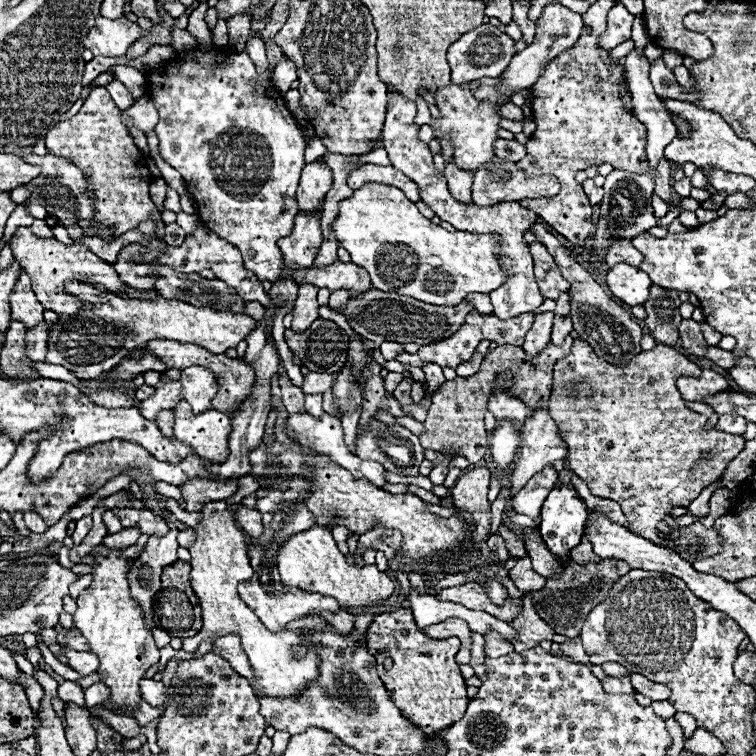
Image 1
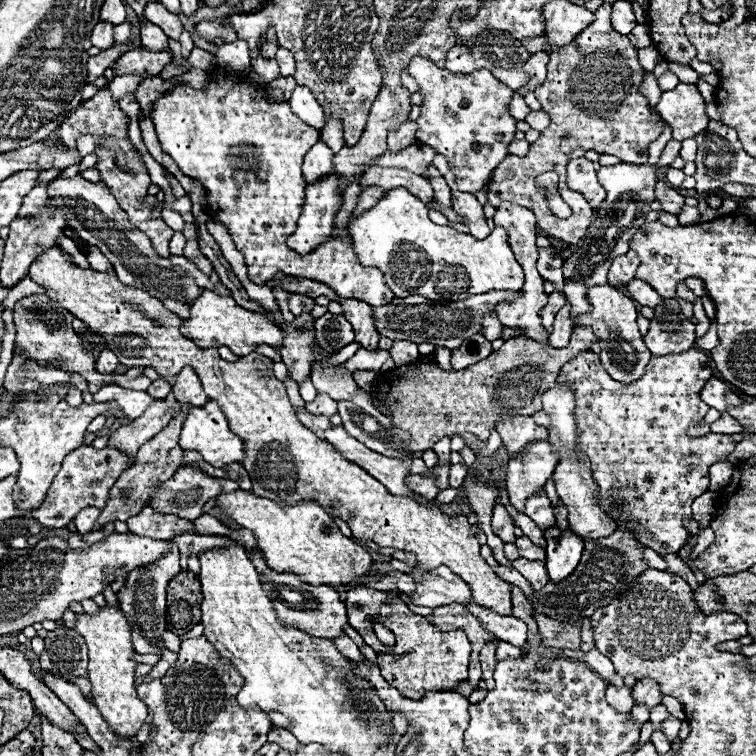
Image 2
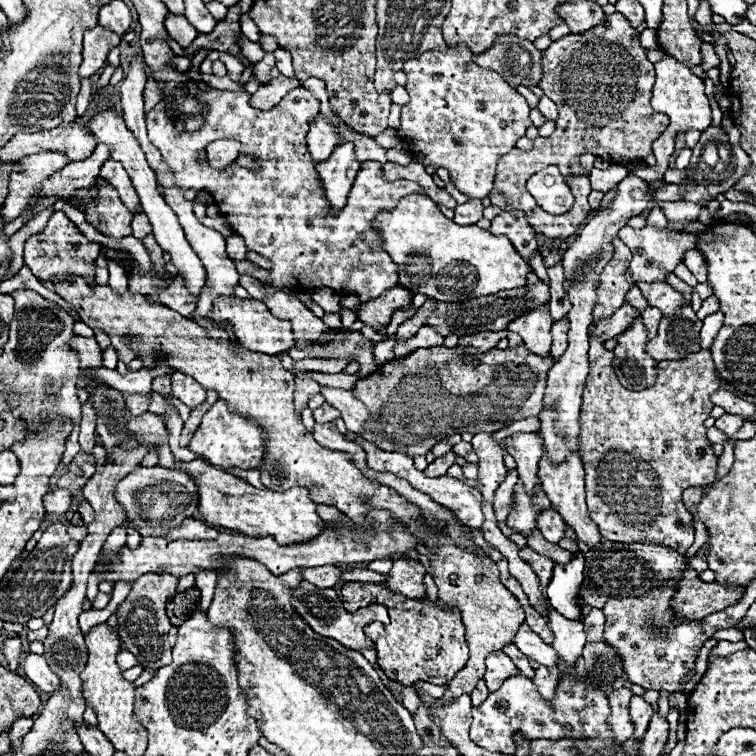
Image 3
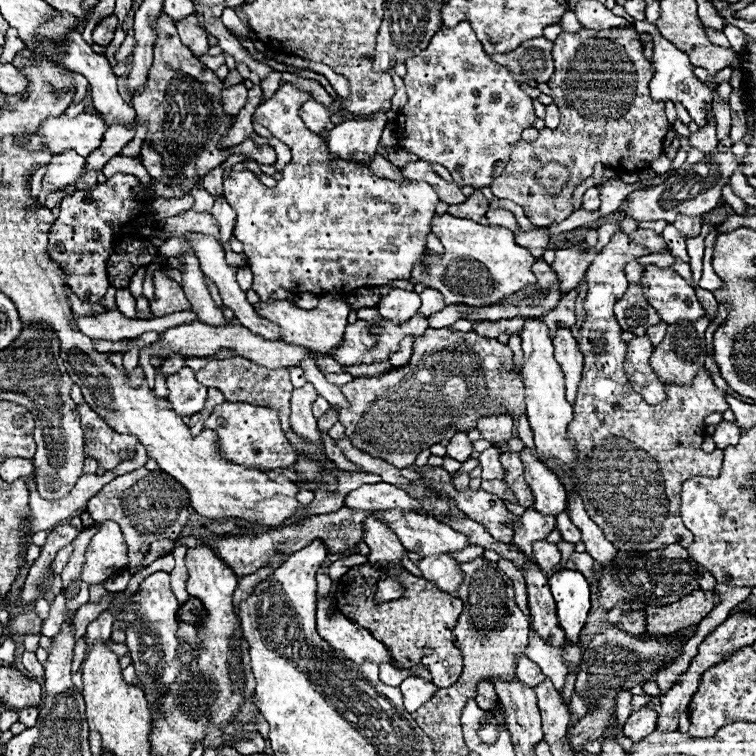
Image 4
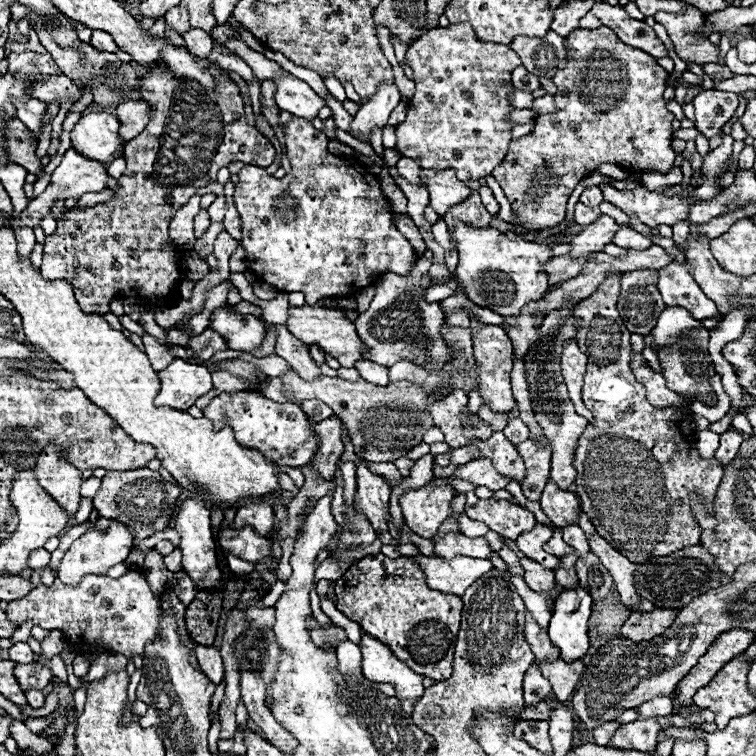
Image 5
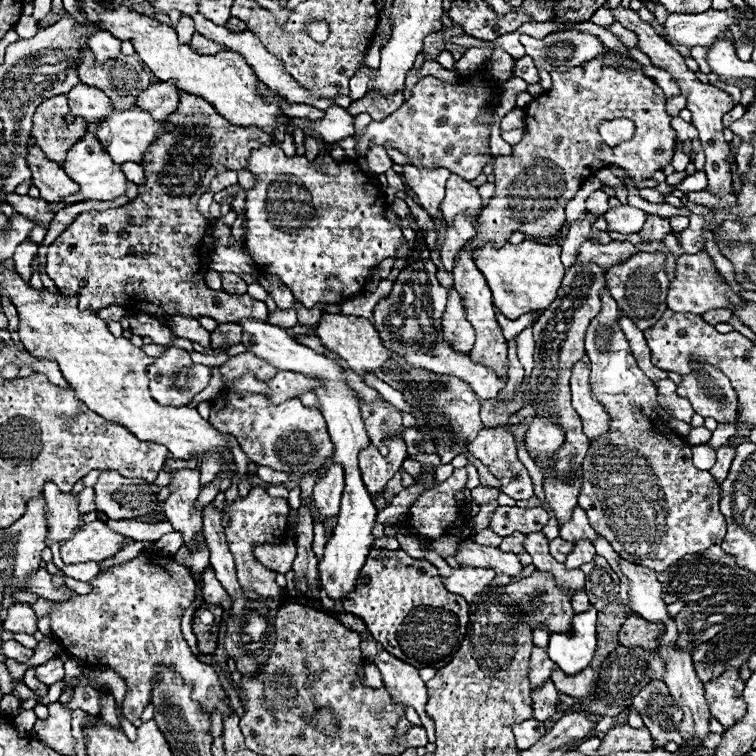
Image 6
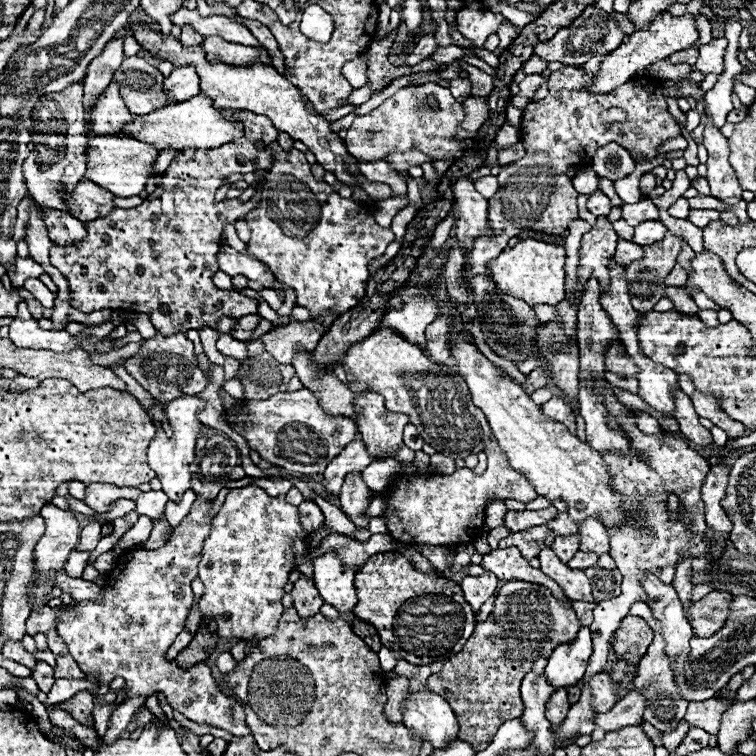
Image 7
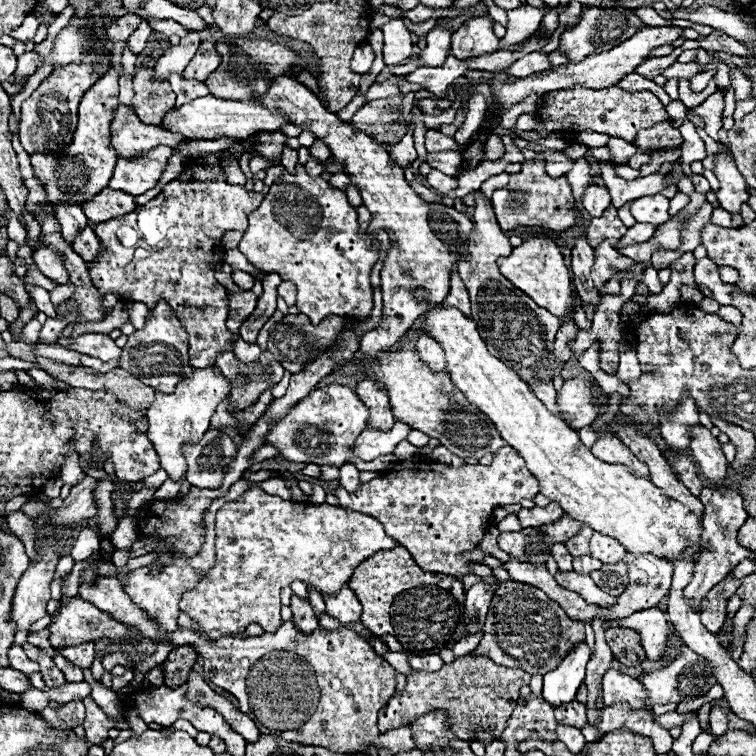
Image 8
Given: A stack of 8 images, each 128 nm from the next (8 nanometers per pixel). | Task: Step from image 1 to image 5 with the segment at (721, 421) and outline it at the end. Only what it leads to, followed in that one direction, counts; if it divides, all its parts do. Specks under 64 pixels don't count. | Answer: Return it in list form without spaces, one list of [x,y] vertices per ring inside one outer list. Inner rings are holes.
[[[726,430],[724,434],[720,434],[720,446],[718,446],[718,450],[716,450],[716,458],[722,462],[722,464],[726,464],[726,462],[730,462],[730,460],[734,460],[734,454],[738,452],[738,446],[742,444],[742,434],[740,432],[736,432],[736,430]]]

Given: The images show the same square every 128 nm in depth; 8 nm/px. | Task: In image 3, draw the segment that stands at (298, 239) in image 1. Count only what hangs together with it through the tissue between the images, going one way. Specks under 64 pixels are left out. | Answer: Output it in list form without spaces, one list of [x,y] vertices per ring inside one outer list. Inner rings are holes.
[[[344,142],[334,152],[326,162],[320,162],[316,166],[318,178],[322,180],[324,196],[332,208],[332,212],[340,212],[346,206],[348,192],[352,188],[352,182],[360,170],[360,164],[354,158],[354,144]]]

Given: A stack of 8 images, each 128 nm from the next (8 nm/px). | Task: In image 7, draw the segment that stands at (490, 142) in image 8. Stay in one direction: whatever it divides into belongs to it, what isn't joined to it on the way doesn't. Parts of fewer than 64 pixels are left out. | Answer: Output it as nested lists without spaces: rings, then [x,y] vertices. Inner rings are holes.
[[[504,124],[504,126],[498,130],[496,138],[494,138],[494,144],[496,144],[496,146],[502,146],[502,148],[512,146],[512,144],[516,144],[516,142],[520,142],[518,128],[514,128],[514,126],[510,126],[510,124]]]

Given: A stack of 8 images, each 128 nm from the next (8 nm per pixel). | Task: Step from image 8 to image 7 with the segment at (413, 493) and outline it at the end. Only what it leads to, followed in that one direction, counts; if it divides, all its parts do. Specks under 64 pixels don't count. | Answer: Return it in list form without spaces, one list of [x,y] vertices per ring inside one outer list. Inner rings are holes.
[[[490,440],[486,444],[486,456],[488,456],[488,466],[486,474],[482,476],[474,476],[470,472],[470,468],[460,468],[450,476],[438,476],[438,474],[428,474],[426,478],[410,474],[408,476],[400,476],[394,482],[394,490],[390,492],[386,504],[388,508],[384,510],[384,520],[388,526],[388,532],[392,534],[394,540],[404,542],[404,544],[426,544],[426,546],[448,546],[448,544],[470,544],[476,540],[476,536],[480,534],[482,526],[484,526],[484,508],[486,508],[486,496],[494,494],[500,500],[514,499],[524,503],[530,502],[538,496],[534,486],[526,480],[524,474],[520,474],[518,470],[514,470],[507,458],[500,454],[500,448],[495,440]]]

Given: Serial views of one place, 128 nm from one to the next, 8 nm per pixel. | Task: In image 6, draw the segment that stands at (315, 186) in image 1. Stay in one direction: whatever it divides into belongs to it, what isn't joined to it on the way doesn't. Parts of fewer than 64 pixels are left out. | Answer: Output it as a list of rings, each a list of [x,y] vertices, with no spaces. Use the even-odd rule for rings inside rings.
[[[194,14],[194,22],[196,22],[196,32],[200,32],[204,38],[210,38],[212,42],[220,42],[224,46],[224,50],[238,52],[242,58],[246,58],[246,64],[258,74],[258,78],[266,86],[270,86],[270,90],[278,92],[278,96],[286,98],[288,102],[306,102],[306,104],[310,104],[310,106],[324,111],[326,108],[335,105],[334,100],[331,98],[314,98],[314,96],[310,96],[308,90],[304,90],[294,78],[290,78],[290,74],[284,70],[284,64],[280,62],[280,58],[274,56],[270,50],[266,50],[262,46],[262,42],[254,34],[250,34],[248,30],[244,30],[244,32],[230,32],[224,26],[214,26],[210,20],[202,18],[202,14]]]

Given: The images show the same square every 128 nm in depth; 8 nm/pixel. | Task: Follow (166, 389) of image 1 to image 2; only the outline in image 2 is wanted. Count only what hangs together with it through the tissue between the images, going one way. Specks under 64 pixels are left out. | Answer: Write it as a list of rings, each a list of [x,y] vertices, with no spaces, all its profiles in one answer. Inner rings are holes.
[[[156,400],[130,426],[114,430],[114,434],[108,440],[108,446],[114,446],[130,456],[136,456],[138,448],[150,438],[154,438],[170,420],[172,420],[172,408],[168,406],[168,402]]]

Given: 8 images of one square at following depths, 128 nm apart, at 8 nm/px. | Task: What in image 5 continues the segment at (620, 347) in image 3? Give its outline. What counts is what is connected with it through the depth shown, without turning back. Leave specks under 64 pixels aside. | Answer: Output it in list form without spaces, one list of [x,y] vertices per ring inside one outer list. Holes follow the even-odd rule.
[[[640,352],[632,354],[630,366],[632,366],[632,372],[634,372],[636,380],[646,388],[646,398],[648,398],[648,402],[652,406],[666,408],[666,406],[678,406],[678,404],[682,404],[682,398],[666,388],[666,382],[662,378],[662,374],[654,372],[648,366],[648,362],[642,358]]]

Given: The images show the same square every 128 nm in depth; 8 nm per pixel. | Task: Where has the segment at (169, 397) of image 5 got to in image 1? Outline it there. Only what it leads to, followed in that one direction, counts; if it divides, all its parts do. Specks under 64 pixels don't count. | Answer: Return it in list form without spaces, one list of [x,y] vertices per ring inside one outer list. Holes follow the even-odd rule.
[[[190,366],[182,370],[184,400],[190,402],[194,414],[202,414],[212,408],[212,398],[218,394],[218,378],[200,366]]]

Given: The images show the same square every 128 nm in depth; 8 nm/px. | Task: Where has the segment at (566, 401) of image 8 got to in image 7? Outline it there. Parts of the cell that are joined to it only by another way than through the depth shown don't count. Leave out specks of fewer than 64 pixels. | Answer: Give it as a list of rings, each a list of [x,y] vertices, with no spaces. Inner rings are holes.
[[[552,396],[552,398],[544,404],[542,414],[544,414],[544,418],[550,418],[550,420],[554,420],[554,422],[564,424],[570,432],[576,430],[576,424],[574,424],[574,412],[572,412],[570,404],[564,402],[562,396]]]

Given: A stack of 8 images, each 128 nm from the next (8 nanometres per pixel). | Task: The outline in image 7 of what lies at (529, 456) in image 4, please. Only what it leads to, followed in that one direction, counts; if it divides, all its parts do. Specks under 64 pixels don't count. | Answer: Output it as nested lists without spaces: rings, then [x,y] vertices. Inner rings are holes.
[[[594,518],[582,520],[582,524],[578,526],[578,536],[580,536],[580,550],[582,552],[596,552],[600,556],[610,550],[606,528]]]

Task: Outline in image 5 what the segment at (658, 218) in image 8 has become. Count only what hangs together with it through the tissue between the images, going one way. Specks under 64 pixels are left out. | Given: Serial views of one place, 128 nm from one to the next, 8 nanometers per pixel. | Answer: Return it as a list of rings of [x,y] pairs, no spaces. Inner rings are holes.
[[[600,216],[594,224],[590,224],[586,230],[582,230],[574,240],[570,242],[568,256],[582,258],[594,252],[602,252],[606,244],[612,242],[614,234],[620,230],[620,226],[610,216]]]

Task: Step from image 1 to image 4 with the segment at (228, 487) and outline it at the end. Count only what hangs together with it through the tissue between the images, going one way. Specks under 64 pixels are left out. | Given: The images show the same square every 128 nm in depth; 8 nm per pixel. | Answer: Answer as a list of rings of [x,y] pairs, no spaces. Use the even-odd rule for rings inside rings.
[[[146,468],[132,470],[124,476],[116,476],[112,482],[108,482],[90,502],[86,512],[96,520],[96,522],[106,522],[114,520],[120,524],[124,540],[128,544],[128,558],[130,566],[136,566],[144,554],[140,552],[142,546],[152,544],[154,540],[176,540],[180,538],[184,526],[188,524],[188,512],[190,508],[190,498],[186,488],[176,482],[172,476],[166,472],[152,472]]]

